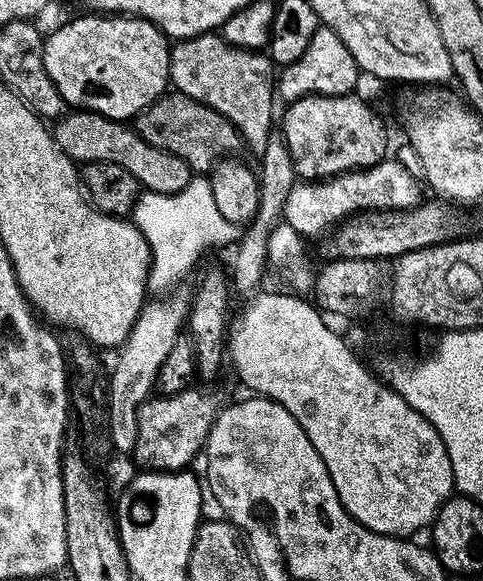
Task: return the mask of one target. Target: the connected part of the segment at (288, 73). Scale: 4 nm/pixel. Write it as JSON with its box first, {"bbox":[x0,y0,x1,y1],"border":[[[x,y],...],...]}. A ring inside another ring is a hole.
{"bbox":[274,25,362,104],"border":[[[321,25],[310,40],[306,53],[279,72],[274,91],[279,98],[280,95],[284,98],[285,104],[289,104],[307,95],[351,95],[357,90],[359,79],[362,79],[362,72],[354,61],[354,53],[342,45],[342,37],[338,37],[338,33]]]}

